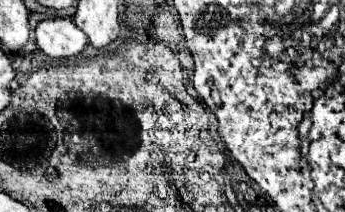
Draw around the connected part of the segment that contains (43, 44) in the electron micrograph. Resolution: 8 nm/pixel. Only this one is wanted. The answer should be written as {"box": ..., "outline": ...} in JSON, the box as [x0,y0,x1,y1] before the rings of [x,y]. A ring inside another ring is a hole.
{"box":[36,19,88,59],"outline":[[[44,19],[36,27],[36,41],[38,49],[44,51],[48,57],[66,59],[78,55],[88,37],[70,21],[70,19]]]}

